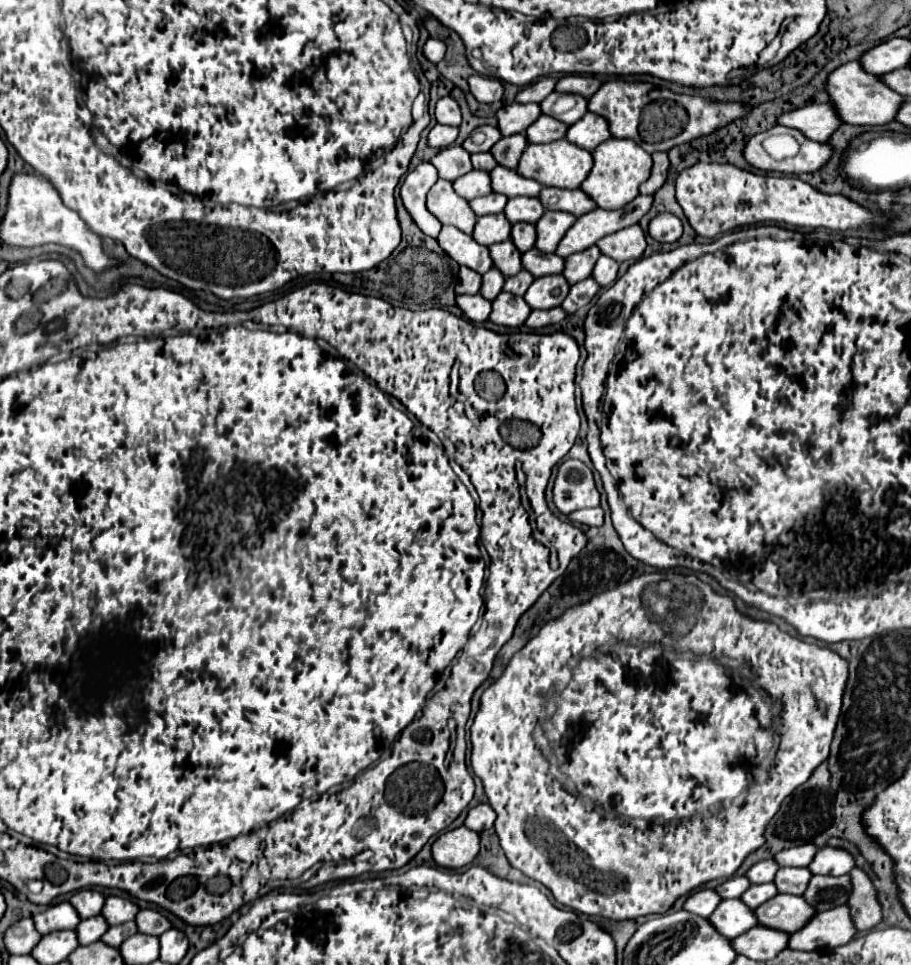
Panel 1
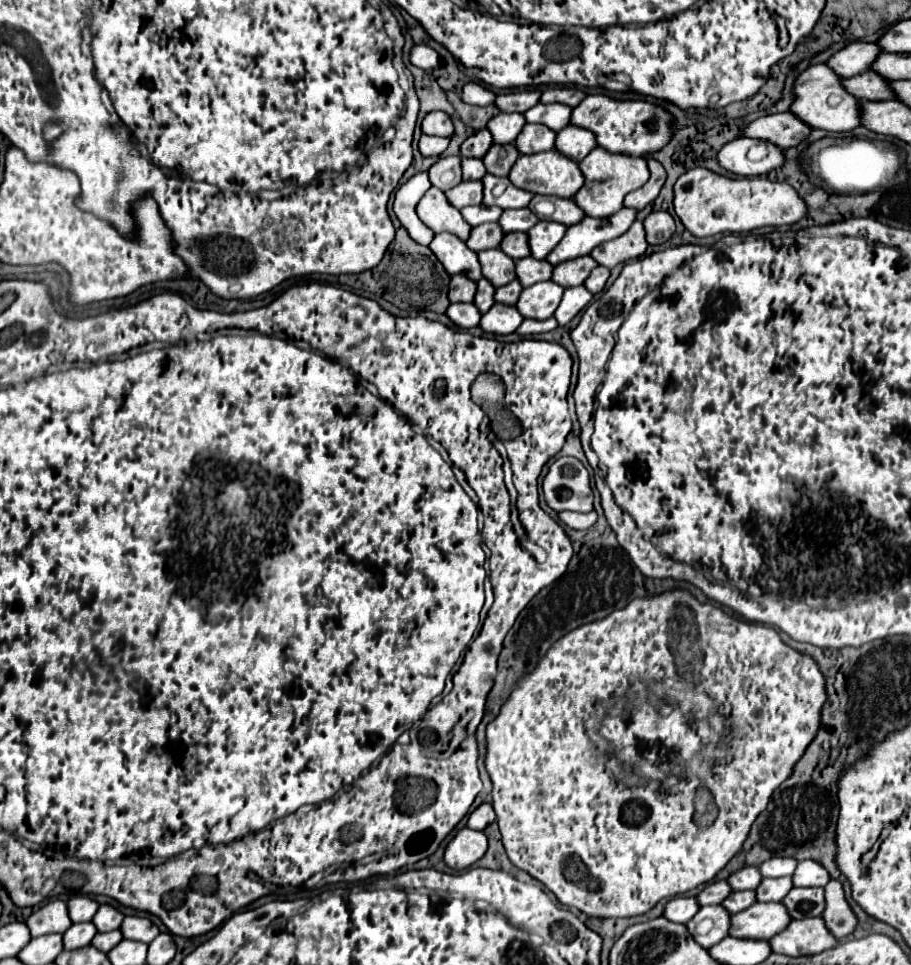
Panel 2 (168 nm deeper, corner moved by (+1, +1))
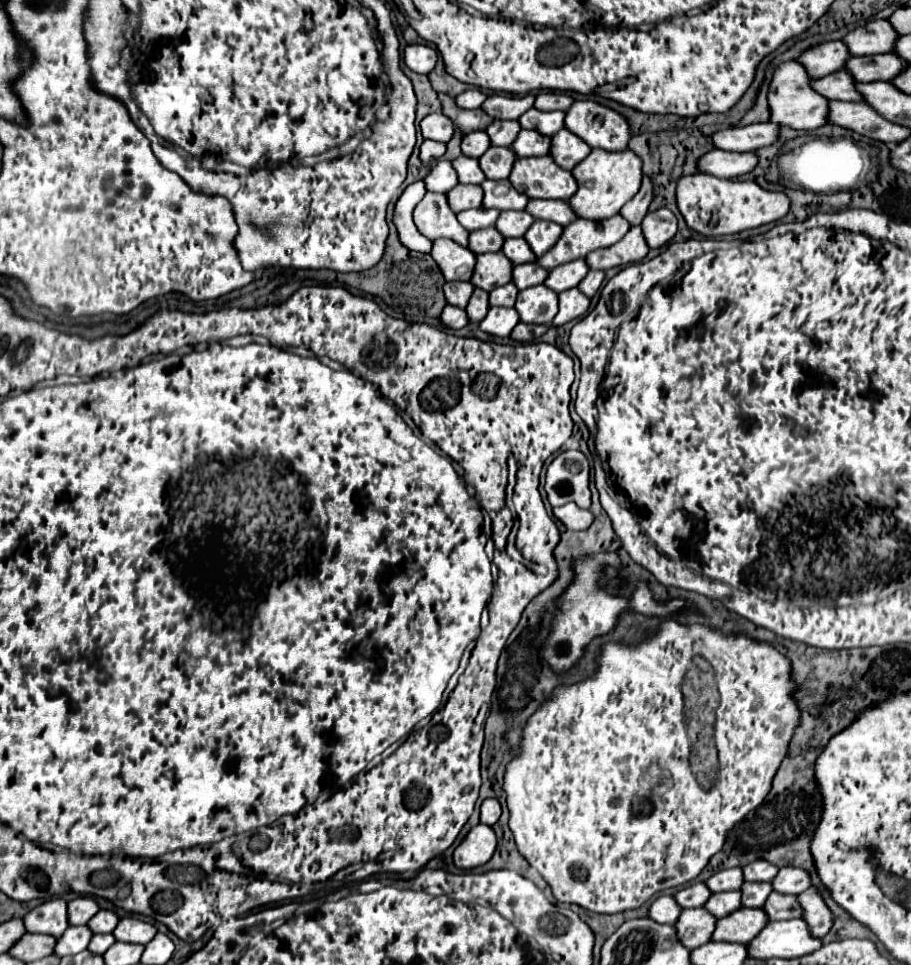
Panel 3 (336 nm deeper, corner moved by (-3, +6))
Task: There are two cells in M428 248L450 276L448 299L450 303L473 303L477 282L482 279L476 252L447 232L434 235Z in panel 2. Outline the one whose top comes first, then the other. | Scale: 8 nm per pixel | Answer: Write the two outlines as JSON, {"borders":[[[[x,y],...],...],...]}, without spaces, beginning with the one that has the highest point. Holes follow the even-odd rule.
{"borders":[[[[447,232],[434,235],[428,248],[450,277],[462,274],[475,283],[482,279],[477,253],[469,249],[467,243],[459,240],[457,236]]],[[[462,274],[450,277],[448,289],[450,303],[473,303],[476,291],[477,284]]]]}

